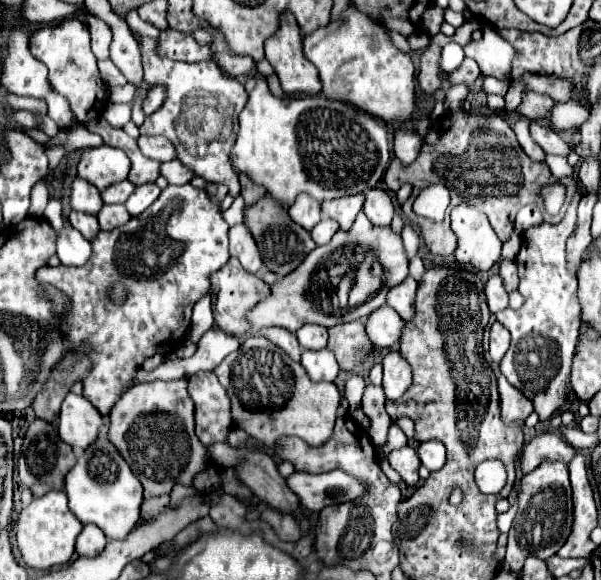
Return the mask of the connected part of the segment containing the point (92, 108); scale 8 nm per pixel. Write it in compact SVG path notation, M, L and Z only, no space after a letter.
M67 18L59 26L41 26L31 34L31 54L41 60L49 68L49 84L51 88L65 96L71 104L71 112L77 122L87 124L103 114L103 106L95 106L99 94L103 92L103 102L107 98L107 90L99 76L97 60L89 46L89 30L77 18Z

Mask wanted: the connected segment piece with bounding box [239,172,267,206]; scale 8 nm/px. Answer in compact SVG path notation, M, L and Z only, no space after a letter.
M239 172L239 182L241 182L241 196L245 198L247 206L253 204L253 202L257 202L261 196L267 194L267 190L263 186L251 182L251 178L247 174L243 174L243 172Z

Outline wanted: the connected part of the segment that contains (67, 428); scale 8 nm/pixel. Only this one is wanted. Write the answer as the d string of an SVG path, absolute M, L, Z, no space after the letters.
M71 392L65 396L59 412L59 436L63 442L81 450L95 442L101 424L99 410L95 410L87 398Z

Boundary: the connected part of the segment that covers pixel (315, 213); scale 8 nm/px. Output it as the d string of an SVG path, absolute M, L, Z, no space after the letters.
M299 194L297 200L289 206L289 216L305 230L311 230L321 220L321 202L307 194Z

